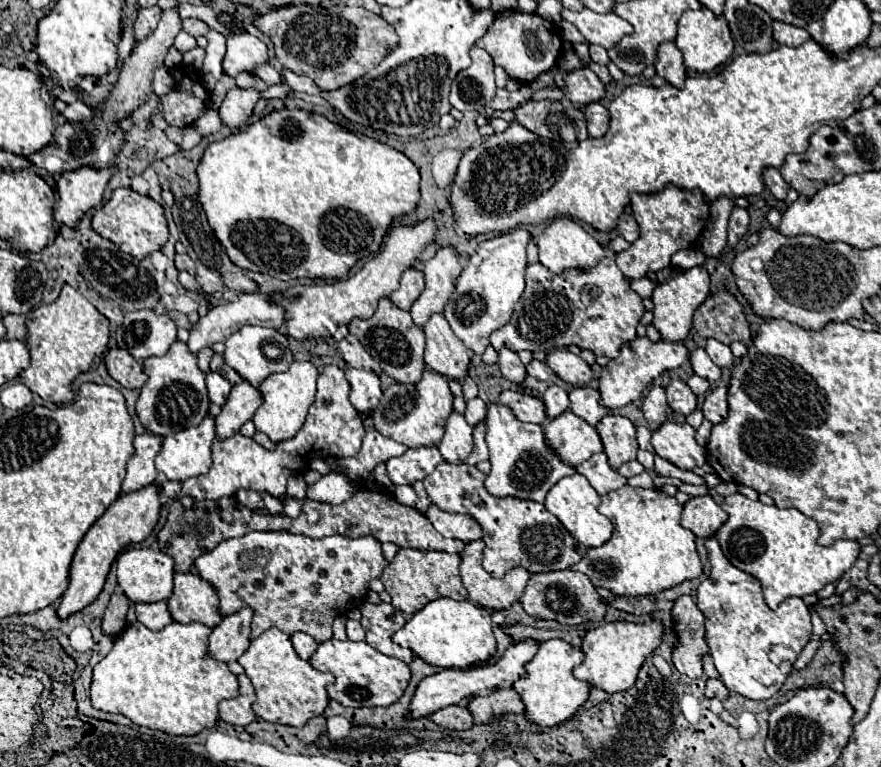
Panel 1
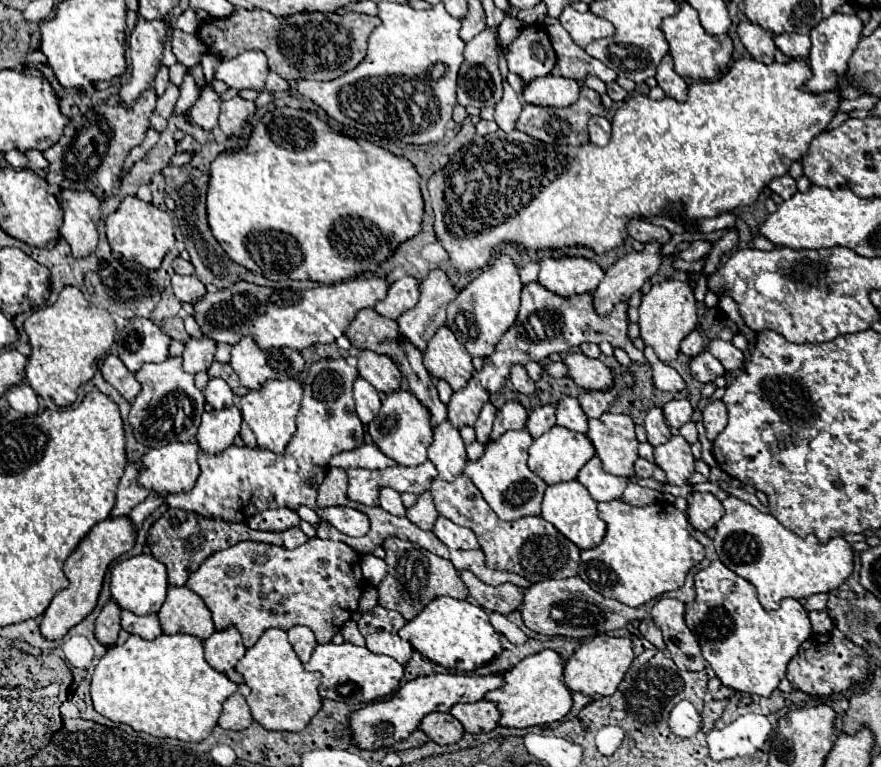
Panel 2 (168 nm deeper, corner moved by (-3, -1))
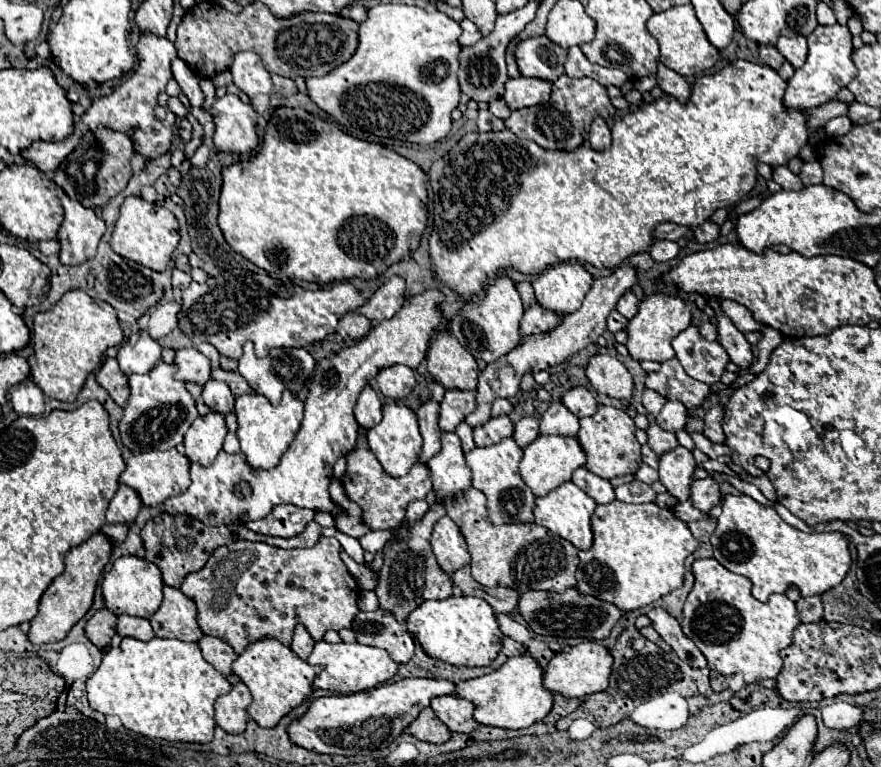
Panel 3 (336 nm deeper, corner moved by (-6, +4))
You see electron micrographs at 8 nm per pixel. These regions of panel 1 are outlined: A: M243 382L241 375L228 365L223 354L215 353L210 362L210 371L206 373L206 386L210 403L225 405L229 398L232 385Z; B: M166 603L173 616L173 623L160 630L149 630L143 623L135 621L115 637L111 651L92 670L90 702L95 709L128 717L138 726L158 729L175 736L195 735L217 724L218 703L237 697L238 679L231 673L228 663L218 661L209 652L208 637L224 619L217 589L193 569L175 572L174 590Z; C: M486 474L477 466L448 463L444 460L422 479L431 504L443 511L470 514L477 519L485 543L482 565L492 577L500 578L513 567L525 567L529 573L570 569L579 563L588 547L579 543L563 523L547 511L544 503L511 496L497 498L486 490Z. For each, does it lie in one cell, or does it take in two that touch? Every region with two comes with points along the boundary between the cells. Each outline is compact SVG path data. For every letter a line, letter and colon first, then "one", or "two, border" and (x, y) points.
A: two, border (210, 370), (222, 374), (232, 384)
B: two, border (174, 622), (202, 622), (212, 628)
C: one

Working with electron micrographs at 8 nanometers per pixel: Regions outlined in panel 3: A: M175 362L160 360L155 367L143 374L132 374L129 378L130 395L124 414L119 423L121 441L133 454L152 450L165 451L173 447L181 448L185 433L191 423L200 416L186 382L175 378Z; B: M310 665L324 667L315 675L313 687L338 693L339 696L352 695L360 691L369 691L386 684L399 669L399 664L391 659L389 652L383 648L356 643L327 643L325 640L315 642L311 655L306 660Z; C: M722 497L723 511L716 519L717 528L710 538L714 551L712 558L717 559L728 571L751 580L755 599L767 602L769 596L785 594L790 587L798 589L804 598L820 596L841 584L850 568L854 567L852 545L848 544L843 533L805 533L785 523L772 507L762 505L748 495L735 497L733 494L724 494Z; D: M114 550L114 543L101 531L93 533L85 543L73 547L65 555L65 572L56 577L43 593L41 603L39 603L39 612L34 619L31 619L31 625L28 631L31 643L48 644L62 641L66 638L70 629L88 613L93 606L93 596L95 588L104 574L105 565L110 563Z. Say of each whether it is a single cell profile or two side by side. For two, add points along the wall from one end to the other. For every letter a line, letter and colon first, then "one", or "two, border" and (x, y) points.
A: one
B: one
C: one
D: one

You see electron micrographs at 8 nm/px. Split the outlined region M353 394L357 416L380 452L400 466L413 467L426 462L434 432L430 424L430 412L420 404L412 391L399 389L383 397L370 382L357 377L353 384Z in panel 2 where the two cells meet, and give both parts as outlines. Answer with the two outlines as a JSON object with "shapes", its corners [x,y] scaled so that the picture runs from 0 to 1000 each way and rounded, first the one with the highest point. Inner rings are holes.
{"shapes":[[[[405,492],[401,501],[403,535],[409,550],[418,554],[429,541],[435,516],[413,493]]],[[[451,508],[434,519],[431,536],[418,554],[415,562],[422,568],[422,576],[448,605],[454,608],[474,608],[486,598],[485,588],[491,575],[491,558],[488,553],[488,537],[477,527],[468,510]]]]}

